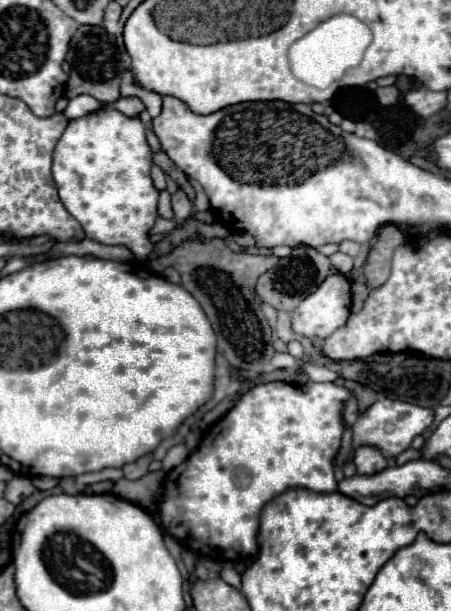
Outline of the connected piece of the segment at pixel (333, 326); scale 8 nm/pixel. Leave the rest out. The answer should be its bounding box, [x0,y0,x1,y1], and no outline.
[292,274,350,338]

